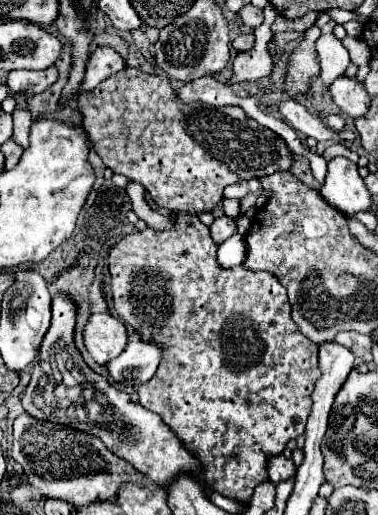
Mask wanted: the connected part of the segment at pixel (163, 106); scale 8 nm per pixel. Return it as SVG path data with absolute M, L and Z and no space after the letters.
M134 67L108 77L98 89L78 95L78 111L82 113L82 125L92 141L96 153L114 173L126 175L130 181L138 181L146 187L158 207L170 211L202 213L214 209L222 201L226 185L234 185L248 179L260 179L282 169L292 167L292 151L286 141L274 131L258 125L244 113L242 107L212 107L206 103L180 103L176 91L170 87L168 77L150 75Z

